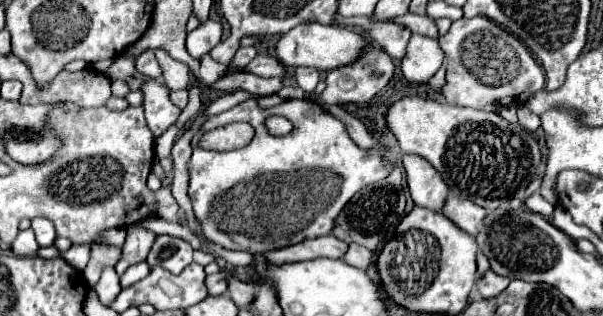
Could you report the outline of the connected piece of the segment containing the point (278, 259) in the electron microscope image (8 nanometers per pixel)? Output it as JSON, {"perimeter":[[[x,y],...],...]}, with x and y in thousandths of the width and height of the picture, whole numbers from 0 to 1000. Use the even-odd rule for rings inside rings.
{"perimeter":[[[541,744],[541,750],[527,750],[527,756],[501,763],[494,775],[448,794],[448,801],[441,801],[441,820],[454,839],[471,839],[471,832],[514,826],[514,820],[527,820],[527,813],[567,820],[574,794],[577,794],[577,769],[557,756],[554,744]]]}

